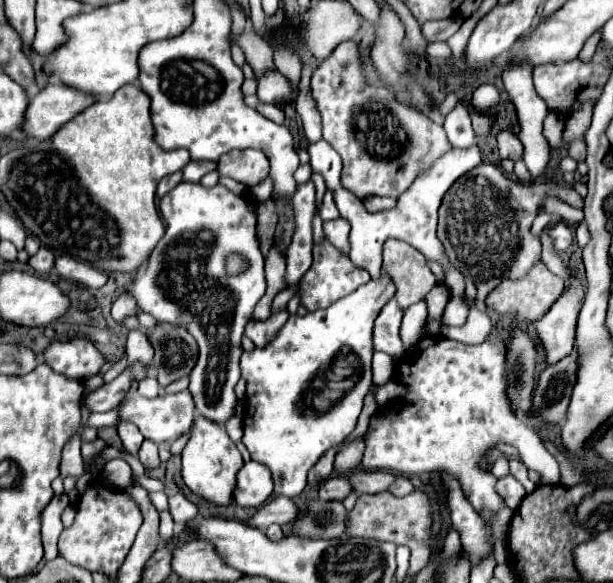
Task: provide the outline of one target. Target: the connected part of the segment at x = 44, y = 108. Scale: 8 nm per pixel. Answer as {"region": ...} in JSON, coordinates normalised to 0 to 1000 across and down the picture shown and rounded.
{"region":[[[77,146],[57,166],[47,170],[47,184],[38,204],[41,235],[54,238],[80,238],[100,214],[116,208],[126,194],[145,184],[155,170],[106,149],[106,146]]]}

